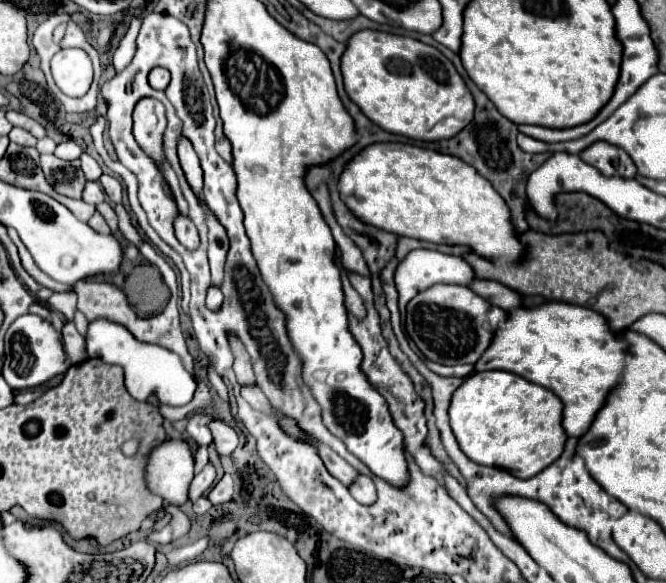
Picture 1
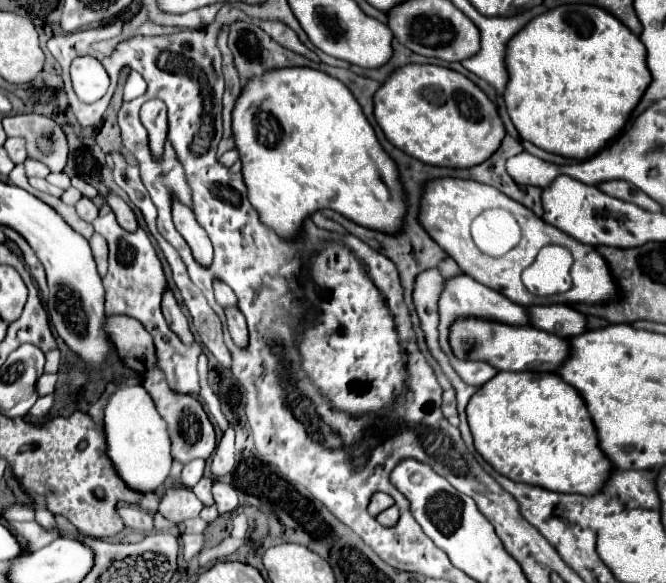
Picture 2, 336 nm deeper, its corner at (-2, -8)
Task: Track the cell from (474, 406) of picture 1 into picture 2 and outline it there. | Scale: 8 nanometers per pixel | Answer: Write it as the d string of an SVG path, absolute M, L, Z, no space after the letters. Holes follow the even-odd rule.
M499 371L467 405L475 449L501 475L557 493L595 495L615 465L599 447L599 437L579 391L557 373Z

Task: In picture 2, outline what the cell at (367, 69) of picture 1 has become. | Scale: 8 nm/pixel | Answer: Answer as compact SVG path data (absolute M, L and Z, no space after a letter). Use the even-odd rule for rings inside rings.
M405 65L375 93L375 119L389 143L435 167L469 169L487 161L505 137L495 103L465 75L437 65Z

